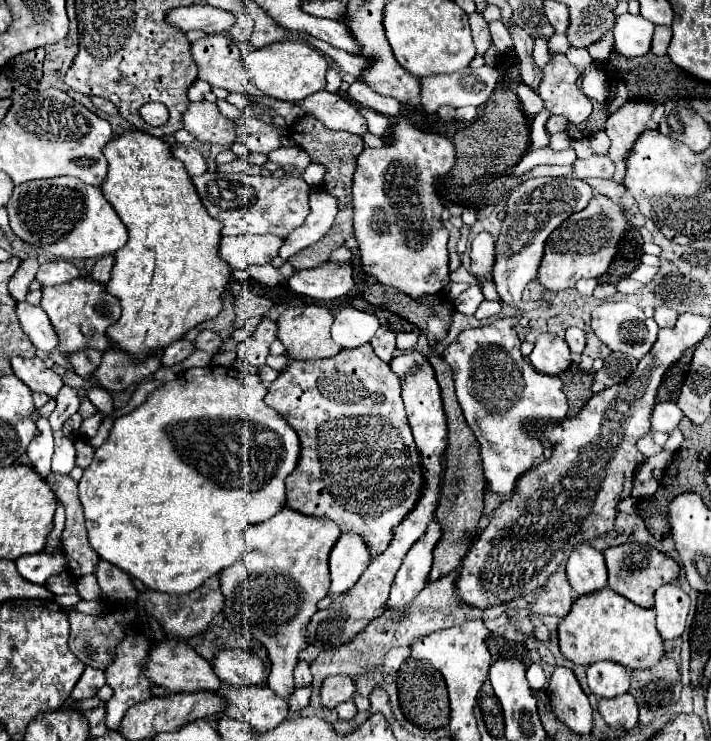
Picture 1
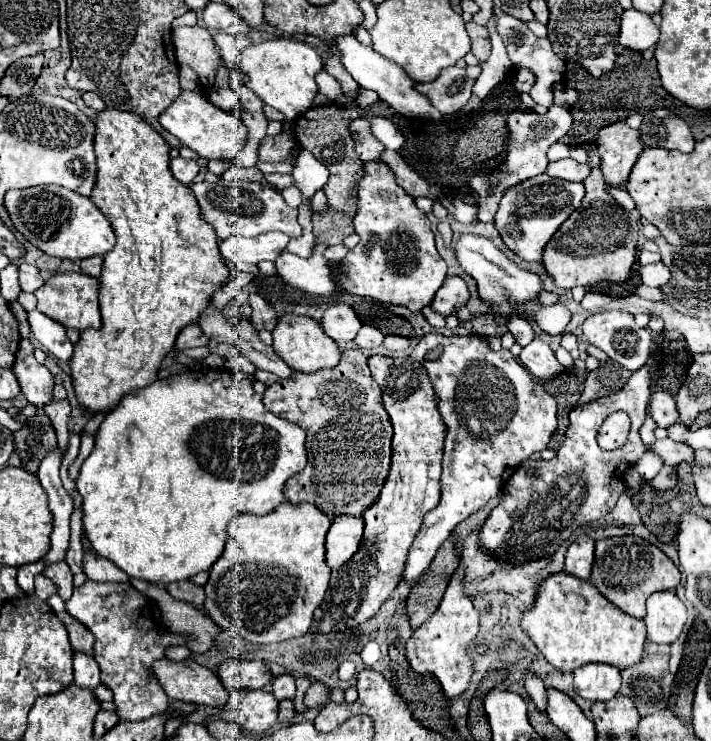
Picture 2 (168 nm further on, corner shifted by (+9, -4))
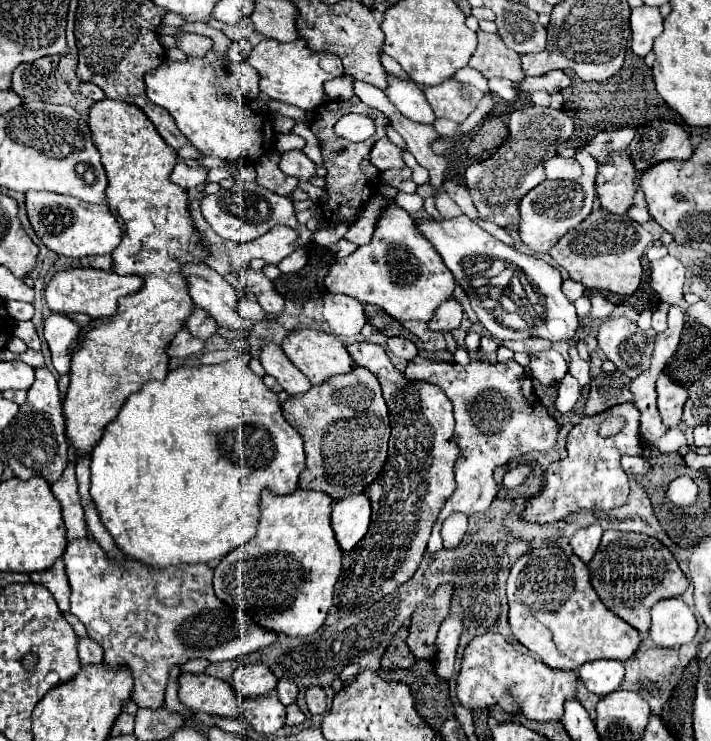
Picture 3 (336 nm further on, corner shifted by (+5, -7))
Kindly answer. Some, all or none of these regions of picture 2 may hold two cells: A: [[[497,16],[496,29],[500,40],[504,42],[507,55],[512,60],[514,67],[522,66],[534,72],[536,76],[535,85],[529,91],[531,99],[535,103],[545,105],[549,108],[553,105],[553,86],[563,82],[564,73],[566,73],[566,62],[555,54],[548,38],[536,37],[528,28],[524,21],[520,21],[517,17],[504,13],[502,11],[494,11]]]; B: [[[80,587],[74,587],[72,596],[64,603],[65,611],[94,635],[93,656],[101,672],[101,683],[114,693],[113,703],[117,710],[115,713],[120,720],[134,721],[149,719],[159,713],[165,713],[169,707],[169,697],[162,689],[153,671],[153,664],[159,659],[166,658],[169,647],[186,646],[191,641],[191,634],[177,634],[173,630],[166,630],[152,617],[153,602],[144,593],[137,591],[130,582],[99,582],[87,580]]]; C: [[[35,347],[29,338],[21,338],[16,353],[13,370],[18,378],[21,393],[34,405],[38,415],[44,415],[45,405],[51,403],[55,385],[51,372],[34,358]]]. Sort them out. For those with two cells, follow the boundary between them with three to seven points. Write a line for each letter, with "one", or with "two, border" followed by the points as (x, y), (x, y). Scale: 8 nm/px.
A: one
B: one
C: one

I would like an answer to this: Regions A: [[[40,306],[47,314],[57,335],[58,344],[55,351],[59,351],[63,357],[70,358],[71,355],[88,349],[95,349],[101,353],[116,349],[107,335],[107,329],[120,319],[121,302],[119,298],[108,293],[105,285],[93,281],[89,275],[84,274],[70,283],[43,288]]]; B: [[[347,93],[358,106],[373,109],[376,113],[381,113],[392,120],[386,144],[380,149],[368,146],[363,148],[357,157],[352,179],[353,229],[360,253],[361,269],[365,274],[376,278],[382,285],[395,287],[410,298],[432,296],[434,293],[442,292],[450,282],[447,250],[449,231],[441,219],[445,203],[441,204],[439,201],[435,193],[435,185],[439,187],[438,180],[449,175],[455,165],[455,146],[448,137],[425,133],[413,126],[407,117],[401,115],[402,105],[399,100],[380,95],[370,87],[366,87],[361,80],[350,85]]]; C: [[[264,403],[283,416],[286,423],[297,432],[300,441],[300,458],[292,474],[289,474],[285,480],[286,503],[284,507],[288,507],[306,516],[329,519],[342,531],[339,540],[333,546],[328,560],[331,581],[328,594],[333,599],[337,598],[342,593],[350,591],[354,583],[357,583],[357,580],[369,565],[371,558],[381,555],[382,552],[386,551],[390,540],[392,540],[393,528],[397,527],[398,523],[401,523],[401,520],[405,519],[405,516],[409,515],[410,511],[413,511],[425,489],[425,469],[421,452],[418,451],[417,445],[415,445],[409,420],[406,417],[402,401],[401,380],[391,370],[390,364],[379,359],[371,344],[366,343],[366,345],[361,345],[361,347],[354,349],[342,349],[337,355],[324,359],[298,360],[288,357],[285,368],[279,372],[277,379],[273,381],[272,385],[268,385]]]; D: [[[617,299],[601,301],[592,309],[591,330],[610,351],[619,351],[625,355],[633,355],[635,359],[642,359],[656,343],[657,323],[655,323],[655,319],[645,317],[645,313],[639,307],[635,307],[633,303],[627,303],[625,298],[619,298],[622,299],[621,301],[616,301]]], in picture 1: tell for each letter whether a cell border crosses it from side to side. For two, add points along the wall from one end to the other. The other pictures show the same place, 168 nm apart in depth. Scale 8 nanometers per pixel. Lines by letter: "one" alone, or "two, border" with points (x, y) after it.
A: one
B: one
C: two, border (341, 532), (355, 532), (363, 540), (371, 557)
D: one

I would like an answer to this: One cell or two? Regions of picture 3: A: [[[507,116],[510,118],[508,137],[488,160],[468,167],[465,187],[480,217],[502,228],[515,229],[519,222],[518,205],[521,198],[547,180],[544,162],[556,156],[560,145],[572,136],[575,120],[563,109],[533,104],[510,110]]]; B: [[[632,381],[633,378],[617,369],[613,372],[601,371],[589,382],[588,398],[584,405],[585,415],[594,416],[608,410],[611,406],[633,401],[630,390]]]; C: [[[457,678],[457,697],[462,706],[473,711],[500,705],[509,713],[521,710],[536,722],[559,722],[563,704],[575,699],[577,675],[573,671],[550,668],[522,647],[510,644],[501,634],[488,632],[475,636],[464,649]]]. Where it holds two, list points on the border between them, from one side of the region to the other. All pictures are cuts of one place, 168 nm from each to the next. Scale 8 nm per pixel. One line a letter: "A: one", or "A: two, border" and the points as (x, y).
A: one
B: one
C: one

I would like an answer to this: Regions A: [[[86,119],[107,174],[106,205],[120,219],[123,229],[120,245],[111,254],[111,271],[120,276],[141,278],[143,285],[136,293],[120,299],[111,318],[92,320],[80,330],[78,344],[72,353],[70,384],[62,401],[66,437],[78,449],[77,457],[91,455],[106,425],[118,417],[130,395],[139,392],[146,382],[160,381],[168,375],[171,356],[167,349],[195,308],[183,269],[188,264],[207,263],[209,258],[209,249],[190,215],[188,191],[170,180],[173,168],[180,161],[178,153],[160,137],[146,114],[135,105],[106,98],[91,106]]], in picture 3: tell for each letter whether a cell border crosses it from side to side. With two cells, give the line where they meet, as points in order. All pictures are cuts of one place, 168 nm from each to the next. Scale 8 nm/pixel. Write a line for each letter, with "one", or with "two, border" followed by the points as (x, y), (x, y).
A: one

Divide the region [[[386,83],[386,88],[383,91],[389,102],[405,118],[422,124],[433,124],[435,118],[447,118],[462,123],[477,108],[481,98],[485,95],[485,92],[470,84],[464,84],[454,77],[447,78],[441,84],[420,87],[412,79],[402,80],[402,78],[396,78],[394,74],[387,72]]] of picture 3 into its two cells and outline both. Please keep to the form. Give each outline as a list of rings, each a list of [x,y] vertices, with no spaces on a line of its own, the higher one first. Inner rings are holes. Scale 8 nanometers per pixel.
[[[387,72],[384,95],[405,118],[422,124],[433,124],[435,116],[431,104],[427,102],[423,87],[412,79],[402,80]]]
[[[454,77],[447,78],[441,84],[423,87],[423,91],[437,118],[458,123],[470,116],[485,95],[485,92]]]

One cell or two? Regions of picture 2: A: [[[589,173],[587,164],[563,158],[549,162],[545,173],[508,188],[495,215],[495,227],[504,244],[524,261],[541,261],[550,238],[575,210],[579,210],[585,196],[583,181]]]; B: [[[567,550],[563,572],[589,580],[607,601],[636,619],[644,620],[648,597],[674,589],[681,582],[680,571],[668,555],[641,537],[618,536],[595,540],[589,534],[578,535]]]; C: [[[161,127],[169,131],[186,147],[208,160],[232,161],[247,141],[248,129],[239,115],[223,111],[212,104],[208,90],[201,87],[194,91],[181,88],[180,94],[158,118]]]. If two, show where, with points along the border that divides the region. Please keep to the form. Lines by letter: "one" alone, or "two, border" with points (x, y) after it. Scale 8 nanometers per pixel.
A: two, border (545, 173), (565, 180), (582, 182)
B: two, border (595, 540), (593, 563), (589, 579)
C: one

